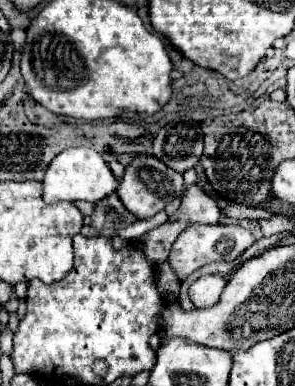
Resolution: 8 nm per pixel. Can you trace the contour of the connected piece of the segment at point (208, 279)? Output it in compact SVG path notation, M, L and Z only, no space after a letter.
M205 274L189 286L187 294L189 294L189 300L195 304L195 308L205 308L205 306L213 306L219 302L219 296L225 286L227 286L225 276Z

